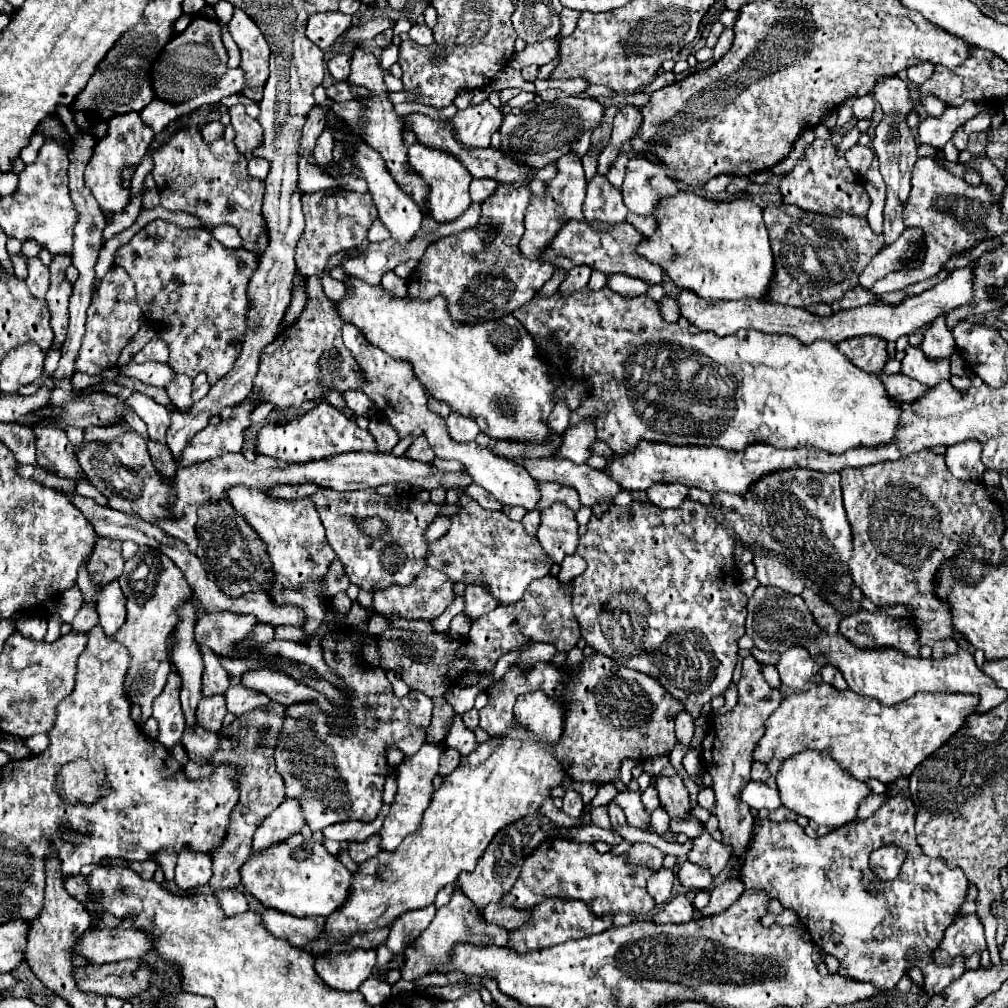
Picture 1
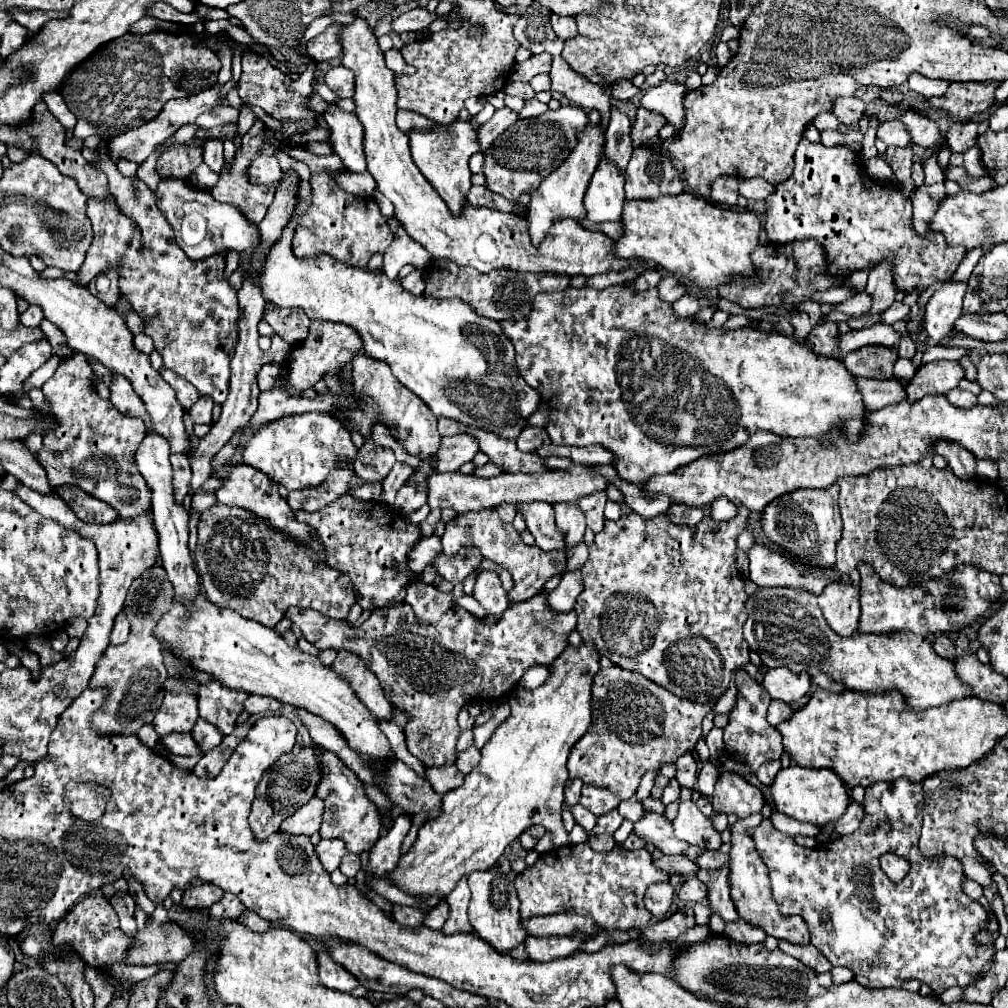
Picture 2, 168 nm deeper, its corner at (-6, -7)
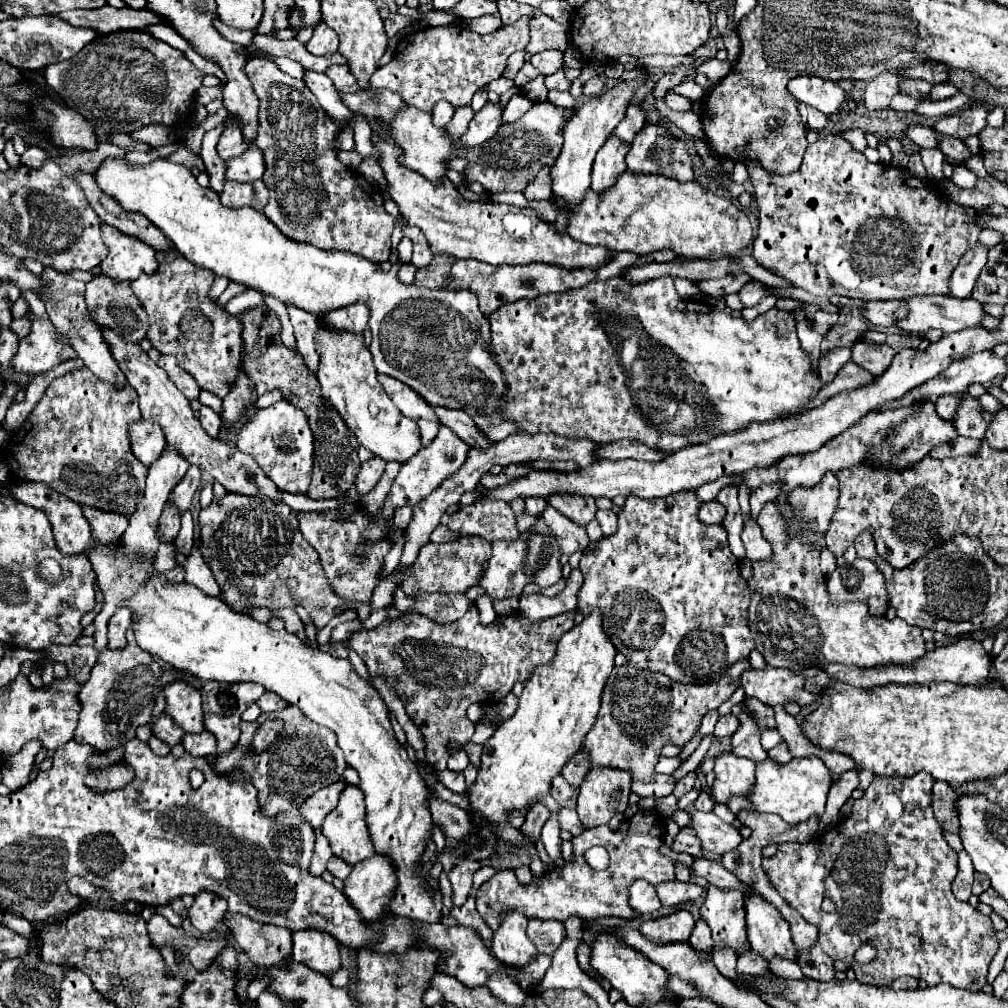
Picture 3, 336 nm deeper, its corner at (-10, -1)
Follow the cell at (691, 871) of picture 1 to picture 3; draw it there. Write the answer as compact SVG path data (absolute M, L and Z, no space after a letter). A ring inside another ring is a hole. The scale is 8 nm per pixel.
M668 881L656 887L658 897L662 899L664 907L672 907L672 905L680 905L686 901L694 901L698 899L704 889L696 883L682 883L682 881Z

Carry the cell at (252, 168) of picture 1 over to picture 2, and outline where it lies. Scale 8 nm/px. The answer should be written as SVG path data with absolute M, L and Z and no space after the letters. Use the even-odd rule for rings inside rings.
M266 155L252 157L248 177L250 183L254 185L278 185L278 181L282 179L282 169L278 165L278 159Z

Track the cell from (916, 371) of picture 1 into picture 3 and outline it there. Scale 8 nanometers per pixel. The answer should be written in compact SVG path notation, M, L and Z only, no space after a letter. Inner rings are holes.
M982 351L978 355L950 363L950 367L946 371L942 371L942 375L936 375L934 379L926 381L924 385L918 385L916 389L908 391L900 399L900 403L888 403L886 407L914 405L918 399L924 399L924 397L936 401L940 395L964 393L968 389L968 385L988 383L990 379L994 379L998 375L1006 375L1004 359L994 357L990 351Z

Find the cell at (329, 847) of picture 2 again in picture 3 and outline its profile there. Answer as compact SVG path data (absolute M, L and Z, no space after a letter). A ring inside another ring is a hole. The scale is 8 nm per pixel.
M318 835L316 837L316 847L314 847L314 857L312 857L312 865L310 865L310 873L314 875L322 875L326 871L326 863L330 861L332 857L332 847L330 843L326 841L324 835Z

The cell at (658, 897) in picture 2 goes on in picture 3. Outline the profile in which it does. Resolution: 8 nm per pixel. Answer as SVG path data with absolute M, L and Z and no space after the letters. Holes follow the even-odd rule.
M636 879L630 887L630 907L640 911L640 915L650 915L662 907L662 901L656 893L656 887L644 879Z

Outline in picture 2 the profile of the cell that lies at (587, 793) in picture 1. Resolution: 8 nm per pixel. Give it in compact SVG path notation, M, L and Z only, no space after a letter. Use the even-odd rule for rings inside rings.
M584 785L582 787L582 795L580 795L580 803L592 811L596 817L616 809L620 805L620 797L612 795L608 789L600 789L600 787L592 787L592 785Z

